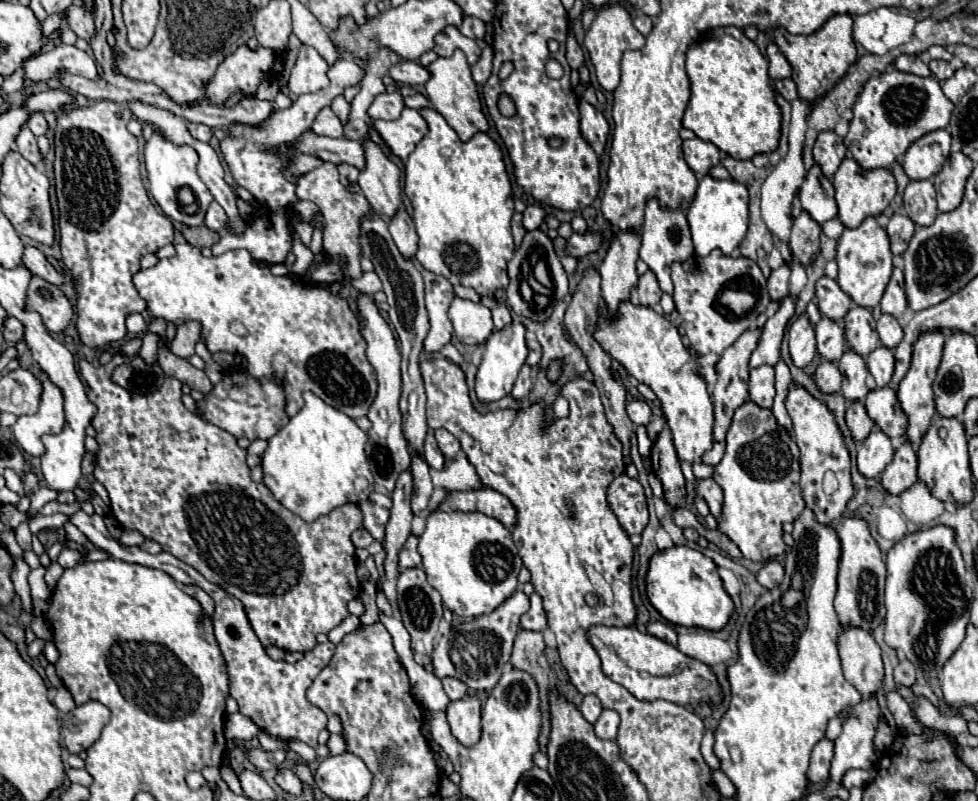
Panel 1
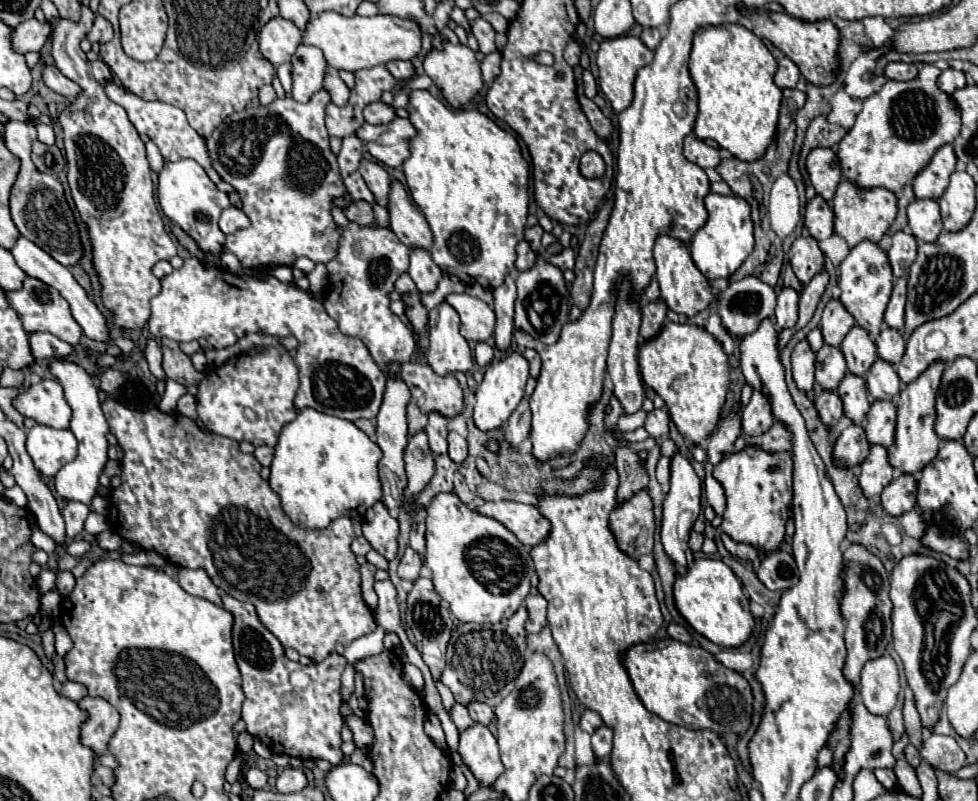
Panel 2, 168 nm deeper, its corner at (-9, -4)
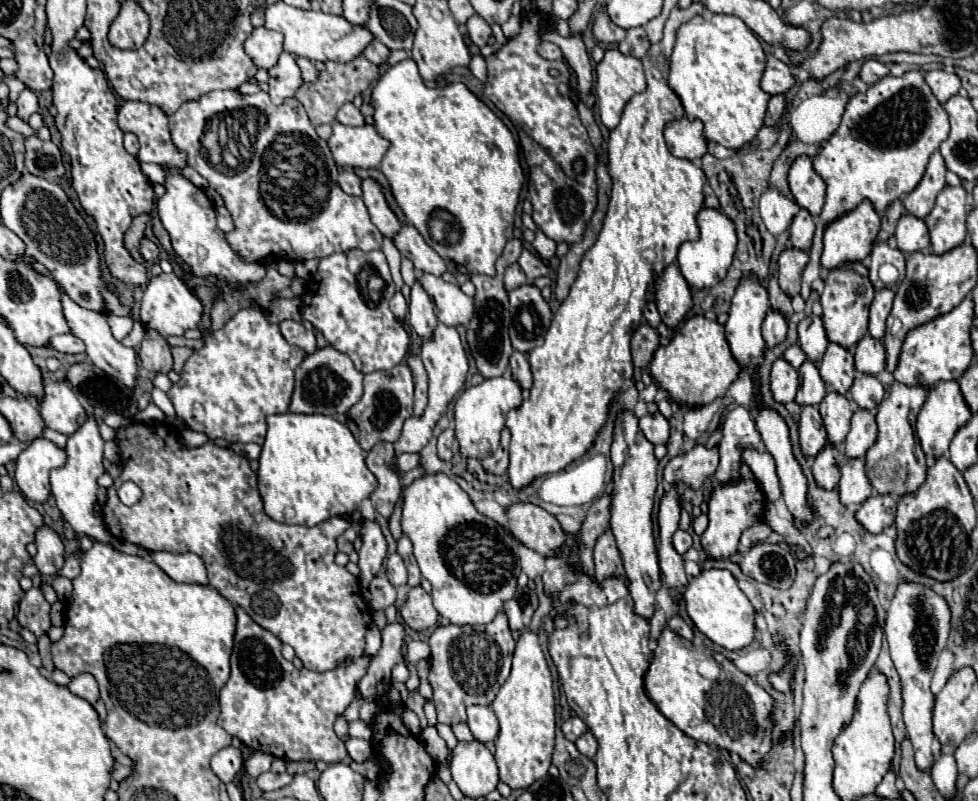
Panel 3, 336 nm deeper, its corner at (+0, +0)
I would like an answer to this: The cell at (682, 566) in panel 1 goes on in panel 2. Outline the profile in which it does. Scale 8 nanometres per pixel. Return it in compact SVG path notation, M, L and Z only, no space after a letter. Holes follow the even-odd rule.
M709 557L695 559L683 575L675 577L673 597L677 611L685 617L685 621L719 647L739 647L749 639L755 623L749 611L749 601L741 589L739 579L723 561Z

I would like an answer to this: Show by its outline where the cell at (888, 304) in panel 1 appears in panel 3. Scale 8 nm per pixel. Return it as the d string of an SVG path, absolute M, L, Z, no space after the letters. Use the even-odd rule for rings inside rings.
M882 289L882 291L876 291L876 297L870 303L870 325L868 325L868 333L874 339L882 339L884 337L886 317L888 317L888 313L892 309L892 301L894 301L894 291Z

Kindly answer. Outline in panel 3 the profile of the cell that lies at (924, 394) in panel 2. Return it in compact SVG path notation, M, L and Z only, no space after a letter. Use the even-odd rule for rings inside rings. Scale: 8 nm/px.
M892 383L884 401L876 413L878 439L866 453L866 477L870 485L880 495L906 495L914 493L926 479L926 457L922 447L918 447L914 435L916 415L926 401L924 387L904 387L904 383Z

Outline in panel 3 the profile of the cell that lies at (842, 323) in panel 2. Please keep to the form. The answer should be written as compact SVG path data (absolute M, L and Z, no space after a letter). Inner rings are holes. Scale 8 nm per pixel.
M810 315L798 323L798 345L808 361L820 363L828 347L828 339L824 335L824 323L820 317Z

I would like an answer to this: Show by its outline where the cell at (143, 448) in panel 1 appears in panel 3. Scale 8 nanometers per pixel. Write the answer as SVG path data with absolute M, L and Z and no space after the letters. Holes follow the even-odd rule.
M132 423L116 431L116 443L120 447L122 475L108 489L108 501L104 505L104 523L112 537L136 543L148 551L196 553L208 569L208 583L230 603L240 605L260 627L274 633L282 643L288 643L310 671L330 671L364 653L364 635L372 623L372 615L360 597L358 577L334 563L338 551L336 537L350 527L348 519L332 517L314 527L276 523L264 513L256 487L258 477L246 457L232 449L216 447L212 441L198 449L188 449L180 443L178 433L164 425L148 427L144 423ZM124 481L132 481L144 491L142 499L132 507L120 503L116 495L116 489Z

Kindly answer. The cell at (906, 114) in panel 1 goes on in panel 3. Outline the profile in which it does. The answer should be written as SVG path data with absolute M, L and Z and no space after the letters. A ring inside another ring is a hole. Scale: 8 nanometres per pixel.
M908 71L902 77L886 75L866 93L850 97L840 127L814 159L814 171L826 183L826 203L820 213L820 221L816 223L810 261L802 275L800 295L804 299L808 299L810 285L820 275L818 259L824 229L844 213L856 209L864 199L882 213L892 201L914 191L924 175L930 155L948 137L948 131L948 115L924 83L922 71Z

